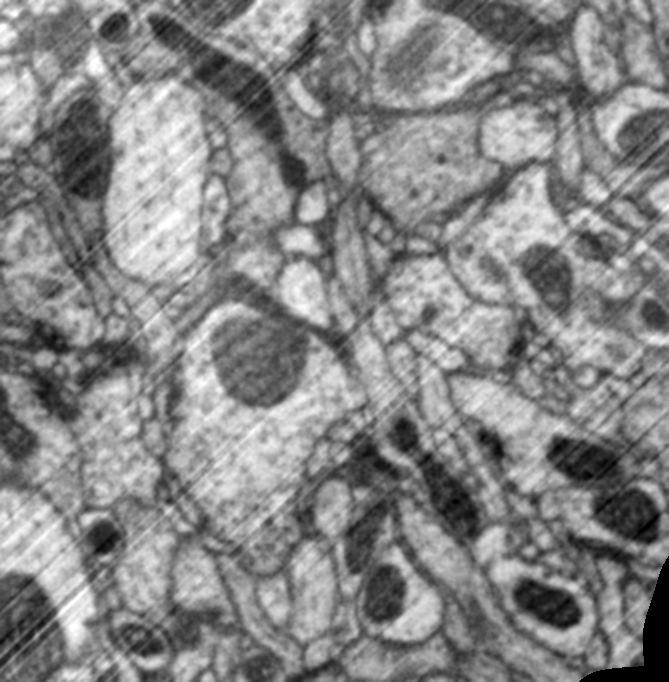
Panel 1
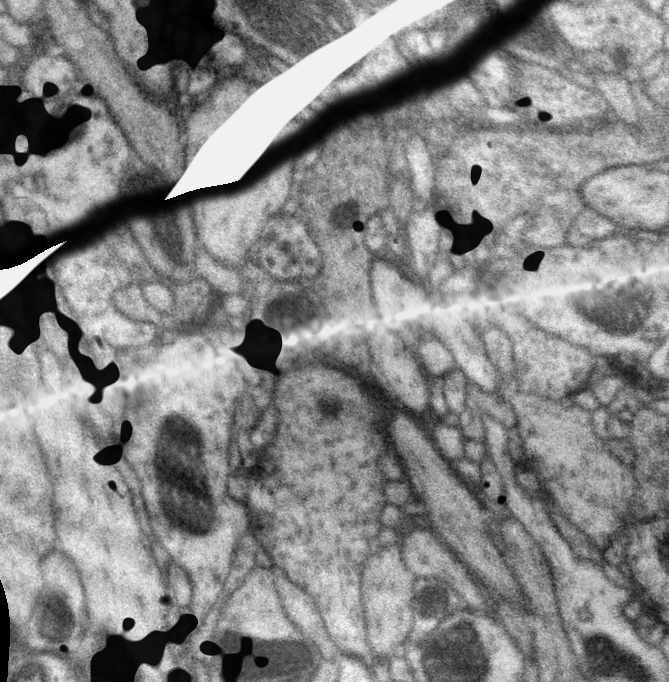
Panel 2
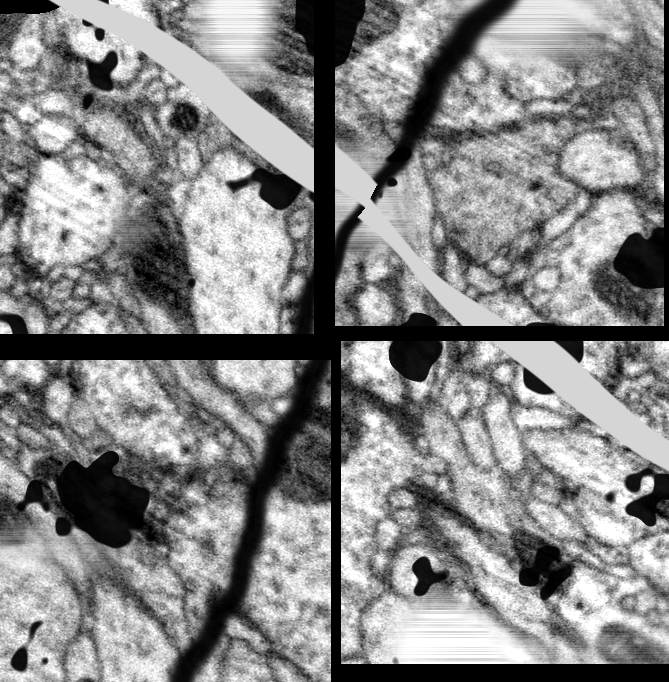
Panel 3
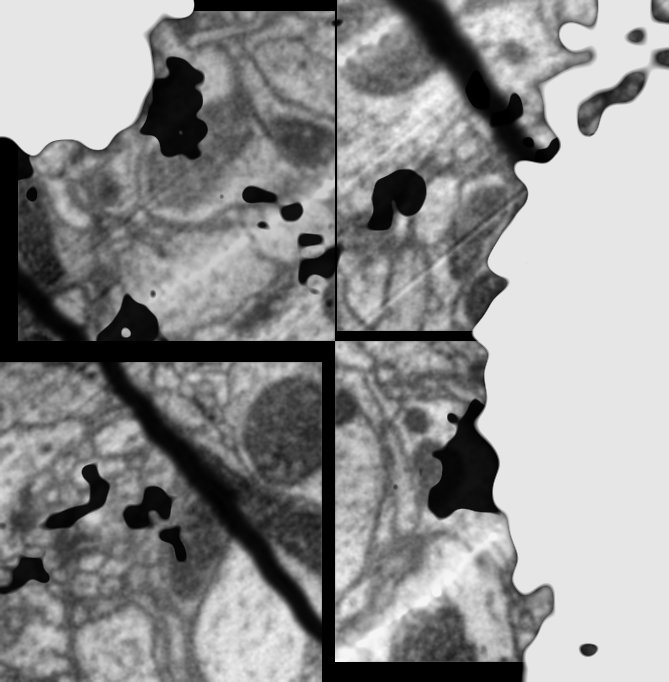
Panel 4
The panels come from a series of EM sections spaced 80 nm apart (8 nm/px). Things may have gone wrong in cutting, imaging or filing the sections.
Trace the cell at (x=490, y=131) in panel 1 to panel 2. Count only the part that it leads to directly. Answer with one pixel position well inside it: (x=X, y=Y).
(x=637, y=198)

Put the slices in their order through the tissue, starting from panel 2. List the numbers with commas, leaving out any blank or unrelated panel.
2, 3, 1, 4

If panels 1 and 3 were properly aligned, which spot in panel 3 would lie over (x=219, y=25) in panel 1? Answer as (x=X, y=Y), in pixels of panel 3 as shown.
(x=305, y=87)

